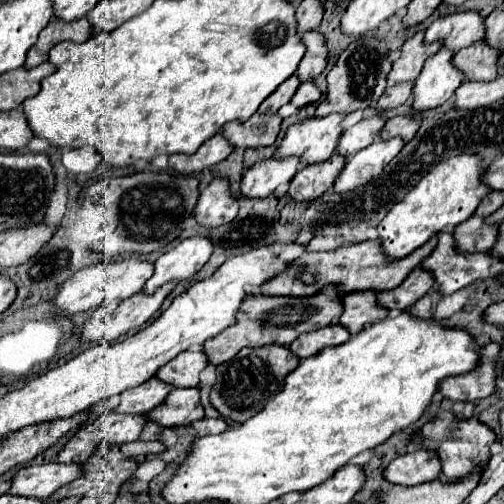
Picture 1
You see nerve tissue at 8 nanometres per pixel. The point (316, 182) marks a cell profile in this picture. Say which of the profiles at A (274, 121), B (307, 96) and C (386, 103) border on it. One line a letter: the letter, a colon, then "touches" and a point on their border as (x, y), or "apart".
A: apart
B: apart
C: apart

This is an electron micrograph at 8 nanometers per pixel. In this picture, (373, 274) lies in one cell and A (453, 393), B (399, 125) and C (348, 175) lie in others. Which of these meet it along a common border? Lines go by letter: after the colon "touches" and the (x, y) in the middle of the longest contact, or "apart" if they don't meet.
A: apart
B: apart
C: apart

